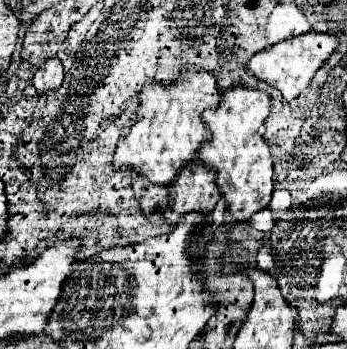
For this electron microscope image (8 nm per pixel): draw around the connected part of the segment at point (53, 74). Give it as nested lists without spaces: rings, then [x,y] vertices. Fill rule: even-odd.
[[[52,57],[38,67],[38,71],[32,77],[32,85],[38,91],[50,91],[50,89],[58,89],[62,85],[62,79],[64,79],[62,63],[58,57]]]

